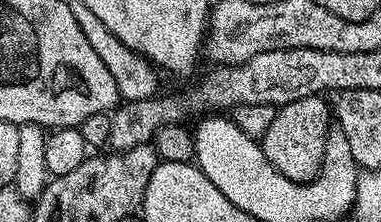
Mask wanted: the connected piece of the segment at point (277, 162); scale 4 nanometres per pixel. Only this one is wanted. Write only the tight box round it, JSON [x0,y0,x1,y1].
[261,94,333,182]

